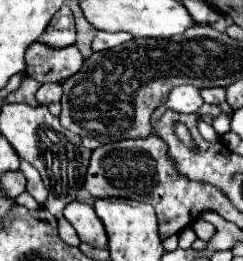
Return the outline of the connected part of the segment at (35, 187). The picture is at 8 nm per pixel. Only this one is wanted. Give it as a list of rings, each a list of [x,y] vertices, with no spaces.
[[[22,159],[22,171],[24,171],[24,177],[26,177],[26,191],[28,191],[38,203],[46,201],[48,191],[44,189],[44,183],[42,183],[40,173],[38,173],[28,161],[24,161],[24,159]]]

